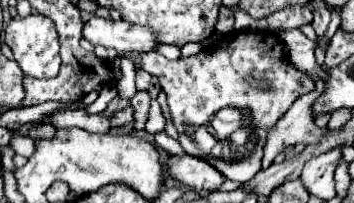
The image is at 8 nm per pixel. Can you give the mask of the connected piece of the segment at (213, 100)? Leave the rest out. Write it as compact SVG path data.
M234 32L234 34L226 34L218 42L206 46L204 50L200 50L196 56L178 58L174 62L166 60L158 52L126 52L126 58L138 60L140 66L146 72L158 76L160 86L162 86L162 90L168 96L168 108L170 108L172 122L174 122L176 130L180 132L178 140L180 140L182 148L186 150L186 154L190 154L190 156L202 156L202 160L208 160L208 156L198 150L196 142L192 140L192 134L188 134L188 132L196 130L202 124L208 124L210 118L218 110L222 110L226 106L234 106L234 108L242 108L242 110L246 110L246 114L250 114L250 122L254 122L254 136L256 136L252 154L248 158L244 158L244 160L238 160L238 162L230 162L230 164L224 162L224 166L214 166L228 180L234 180L234 182L240 182L240 184L248 182L260 170L262 150L264 150L264 144L266 144L266 132L270 132L270 128L274 128L274 124L278 124L278 120L288 112L288 108L294 104L294 100L298 96L308 94L310 90L314 90L314 82L306 74L296 70L290 62L286 62L286 52L282 48L282 42L272 32L266 32L266 34L264 32Z

